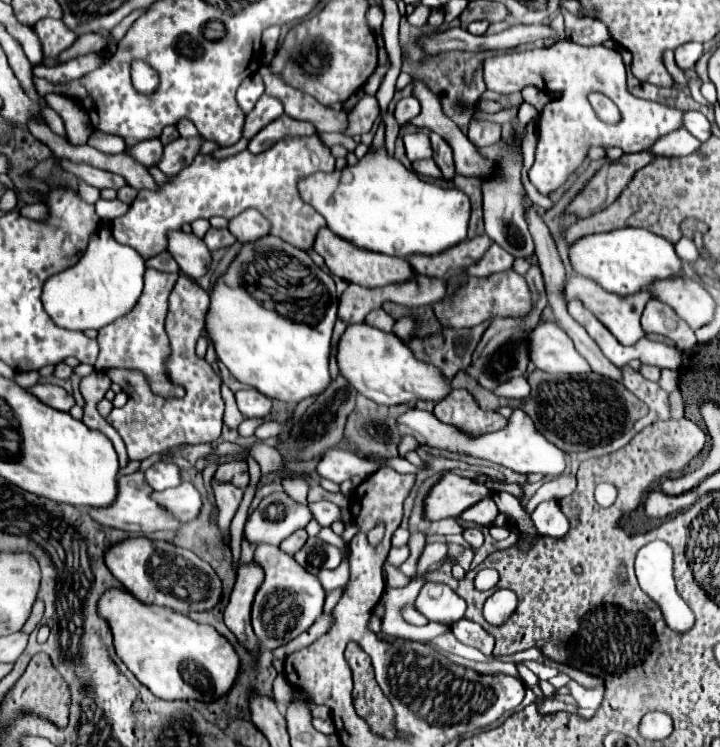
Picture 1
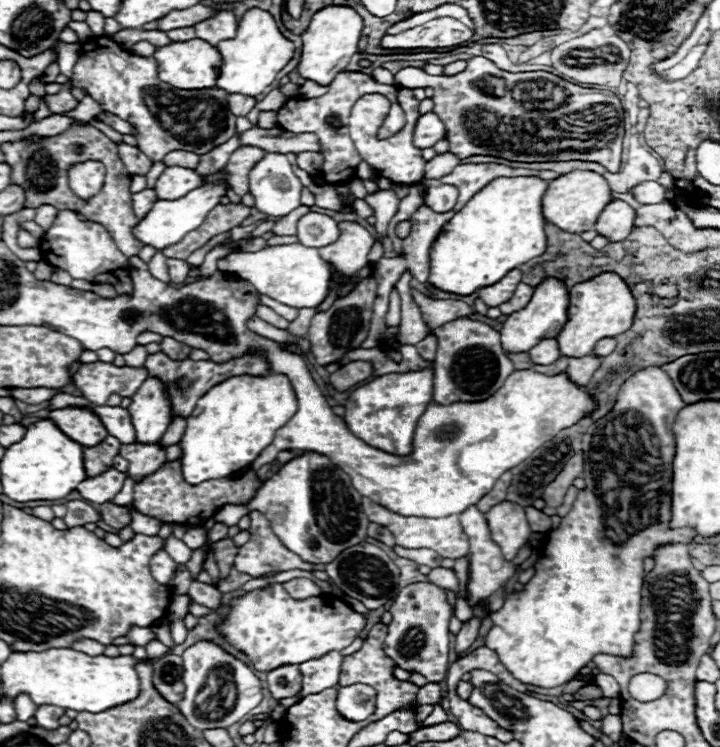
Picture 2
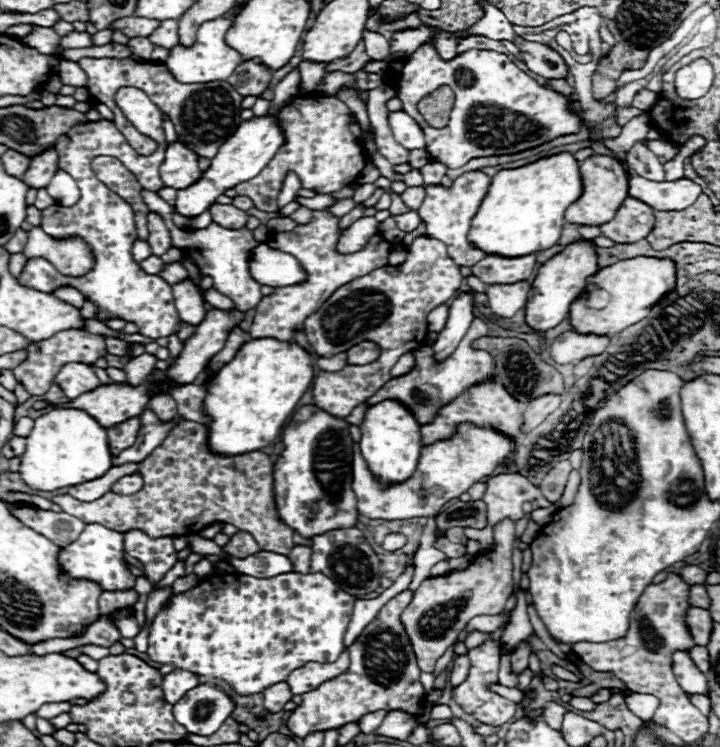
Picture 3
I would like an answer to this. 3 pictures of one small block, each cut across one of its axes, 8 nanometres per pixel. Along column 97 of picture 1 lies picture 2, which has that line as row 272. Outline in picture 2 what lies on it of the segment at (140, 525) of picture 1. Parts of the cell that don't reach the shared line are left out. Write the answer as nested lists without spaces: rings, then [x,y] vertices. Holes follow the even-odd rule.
[[[514,268],[512,272],[508,272],[508,276],[504,276],[504,280],[492,284],[490,288],[480,288],[476,294],[488,308],[494,308],[494,306],[500,306],[506,300],[510,300],[510,296],[514,294],[514,290],[520,282],[522,282],[522,272],[518,268]]]

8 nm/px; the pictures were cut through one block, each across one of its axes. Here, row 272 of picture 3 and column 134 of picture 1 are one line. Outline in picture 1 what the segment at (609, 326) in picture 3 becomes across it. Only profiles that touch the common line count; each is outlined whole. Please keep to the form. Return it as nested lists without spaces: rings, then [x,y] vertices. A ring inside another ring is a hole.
[[[108,588],[100,596],[96,608],[98,608],[98,616],[108,622],[108,628],[110,628],[112,638],[114,638],[114,650],[116,650],[118,658],[156,696],[160,696],[164,700],[190,700],[190,698],[194,698],[194,700],[210,702],[210,700],[224,696],[232,688],[234,678],[238,676],[240,660],[238,660],[238,654],[234,652],[232,644],[220,632],[216,632],[216,628],[212,628],[208,624],[194,622],[192,618],[188,618],[180,612],[174,612],[172,608],[144,604],[144,602],[136,600],[136,596],[132,596],[126,588]]]

